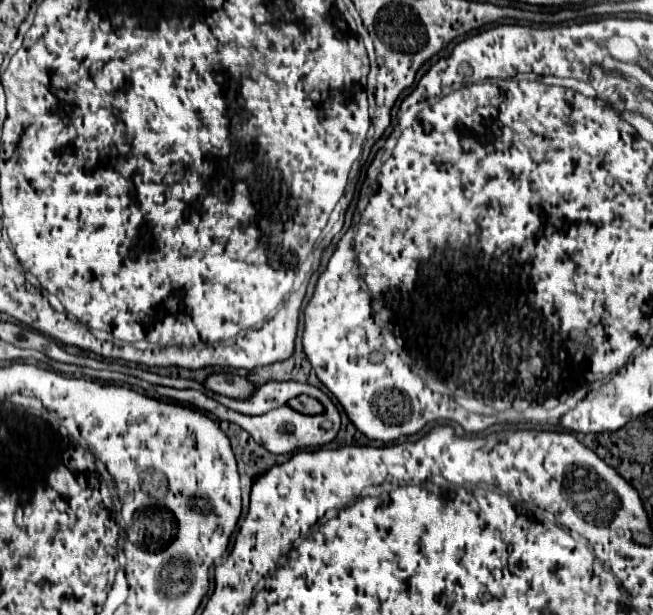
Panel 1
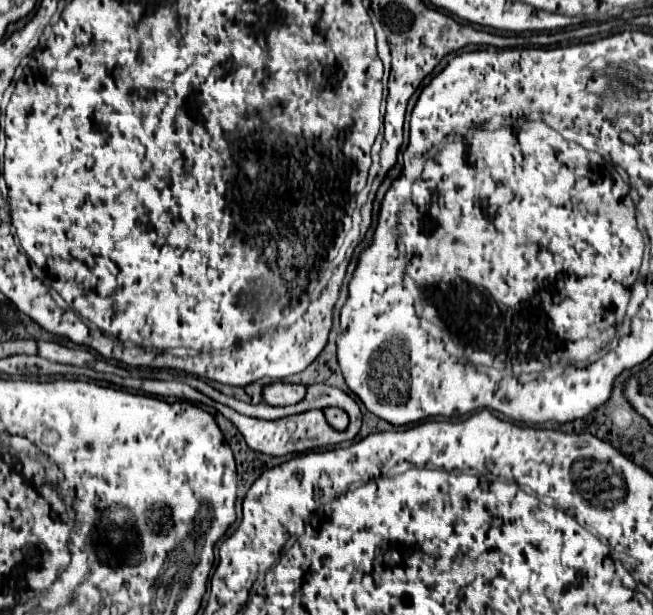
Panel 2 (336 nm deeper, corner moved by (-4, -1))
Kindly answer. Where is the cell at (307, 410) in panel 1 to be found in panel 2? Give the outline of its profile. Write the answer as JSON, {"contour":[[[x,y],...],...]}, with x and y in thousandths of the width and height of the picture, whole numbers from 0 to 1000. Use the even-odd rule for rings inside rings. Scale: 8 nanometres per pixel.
{"contour":[[[496,663],[499,683],[505,693],[511,693],[515,699],[530,699],[533,696],[533,673],[521,663]]]}

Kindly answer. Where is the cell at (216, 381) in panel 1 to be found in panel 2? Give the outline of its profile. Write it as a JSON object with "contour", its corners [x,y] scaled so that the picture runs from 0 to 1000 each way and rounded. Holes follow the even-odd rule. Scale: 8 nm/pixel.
{"contour":[[[423,621],[404,631],[404,654],[413,660],[444,660],[456,657],[469,644],[469,628]]]}

